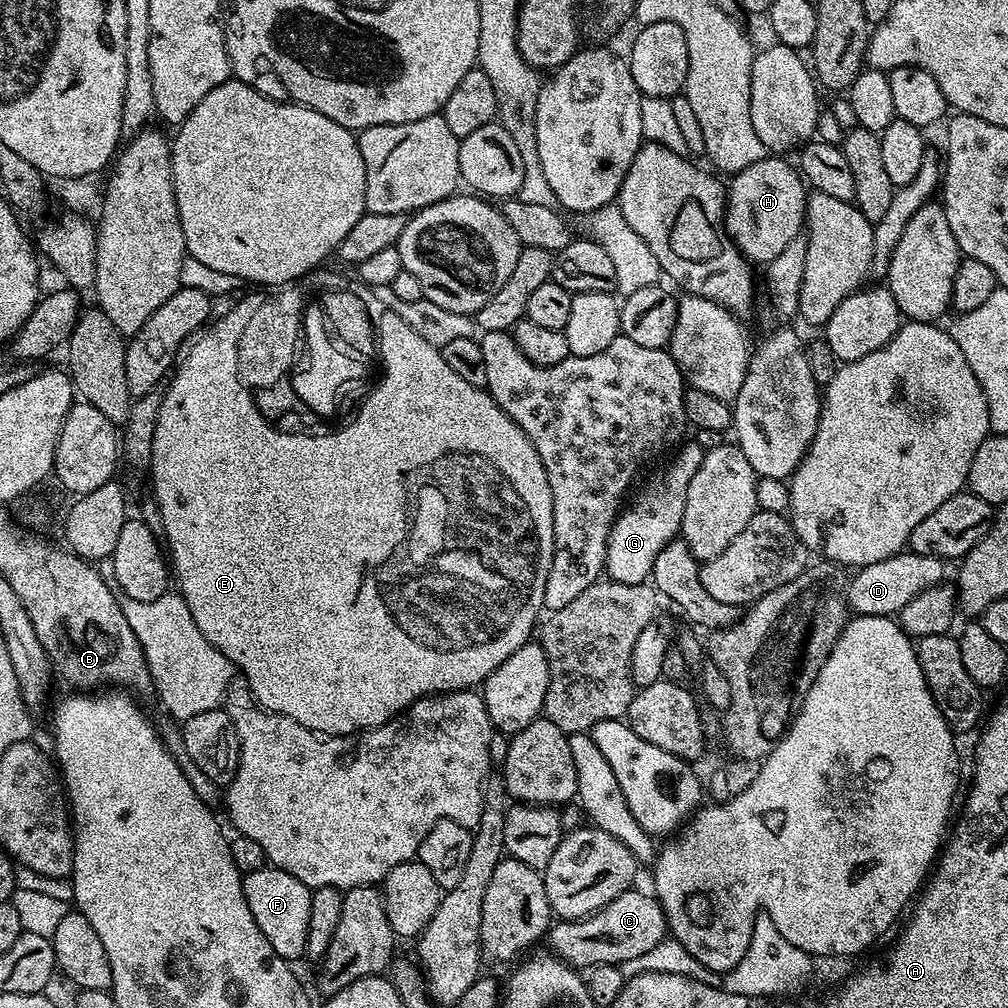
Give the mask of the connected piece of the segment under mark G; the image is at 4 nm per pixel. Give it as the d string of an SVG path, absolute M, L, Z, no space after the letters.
M695 442L681 443L671 453L672 461L657 476L650 477L636 497L633 495L627 501L626 507L608 531L604 559L607 579L623 584L642 584L651 577L660 551L680 536L682 514L686 514L686 489L690 486L690 478L698 474L698 466L702 466L704 453L705 450Z

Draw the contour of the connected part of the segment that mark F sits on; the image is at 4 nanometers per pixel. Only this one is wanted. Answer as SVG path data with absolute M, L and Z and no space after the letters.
M265 866L247 873L243 877L246 906L250 906L250 914L254 914L254 922L258 922L258 930L266 934L266 942L274 946L280 957L289 962L296 962L299 956L305 955L306 930L310 926L310 898L313 889L308 888L294 874L286 874L286 870Z

